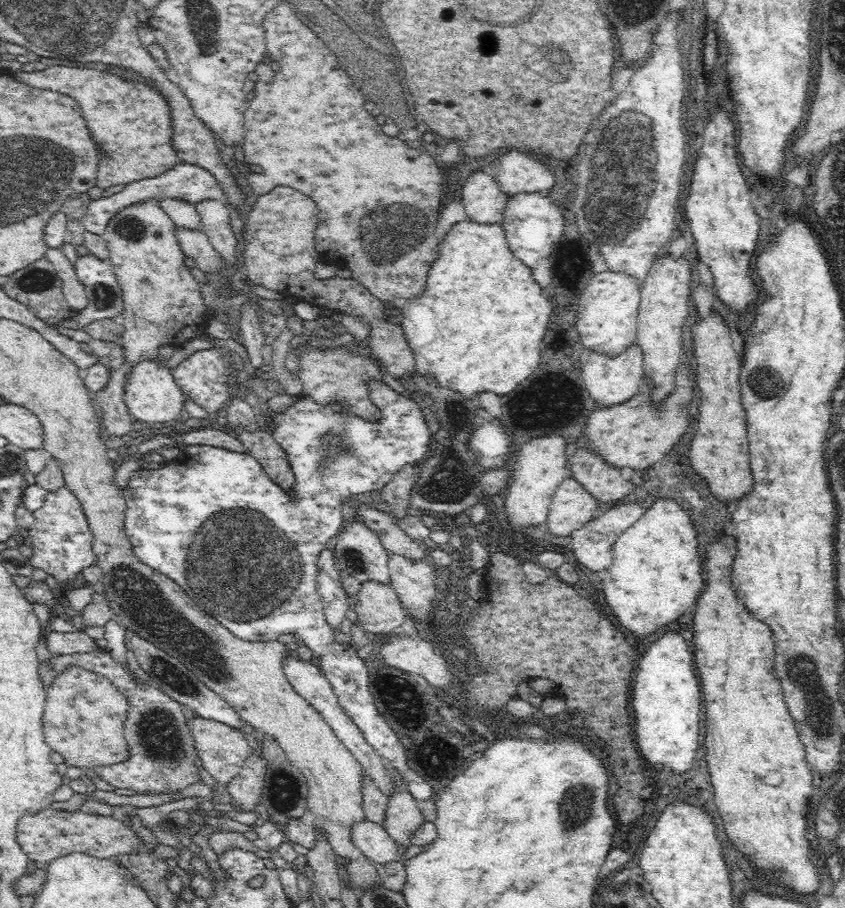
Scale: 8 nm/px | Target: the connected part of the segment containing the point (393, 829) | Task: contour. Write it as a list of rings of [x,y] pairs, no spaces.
[[[396,790],[387,802],[383,829],[392,840],[404,848],[412,845],[413,837],[424,822],[421,805],[417,804],[405,790]]]

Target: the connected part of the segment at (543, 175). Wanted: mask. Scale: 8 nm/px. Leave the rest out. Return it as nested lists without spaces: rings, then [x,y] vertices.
[[[520,150],[500,154],[489,170],[508,196],[520,191],[542,191],[554,185],[550,166]]]

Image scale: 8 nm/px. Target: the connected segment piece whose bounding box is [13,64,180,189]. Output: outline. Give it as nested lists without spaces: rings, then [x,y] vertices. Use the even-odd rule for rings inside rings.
[[[63,64],[48,66],[46,70],[20,70],[13,74],[33,87],[60,91],[76,99],[93,139],[109,156],[98,167],[96,187],[107,189],[154,178],[180,162],[170,143],[171,120],[167,116],[167,102],[152,87],[148,86],[148,92],[120,92],[120,76],[110,71]]]

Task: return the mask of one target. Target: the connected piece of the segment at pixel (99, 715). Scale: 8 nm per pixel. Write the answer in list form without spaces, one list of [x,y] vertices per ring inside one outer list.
[[[70,664],[60,669],[58,676],[46,686],[46,702],[41,712],[41,738],[52,751],[58,752],[69,767],[94,770],[116,765],[128,759],[130,751],[124,739],[124,721],[128,714],[128,698],[106,677],[84,666]]]

